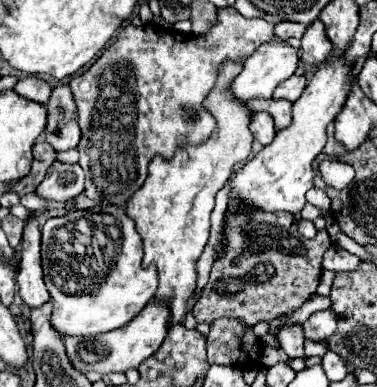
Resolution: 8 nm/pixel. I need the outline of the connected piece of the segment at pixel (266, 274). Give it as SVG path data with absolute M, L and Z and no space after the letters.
M242 210L228 216L226 232L228 232L228 248L224 256L212 264L210 280L192 310L196 322L212 324L216 318L224 316L224 318L236 318L248 326L256 326L258 322L270 322L276 316L282 316L300 308L316 292L318 280L322 274L322 256L332 246L326 228L318 230L316 238L306 240L298 232L294 216L288 212L268 214L258 210Z

